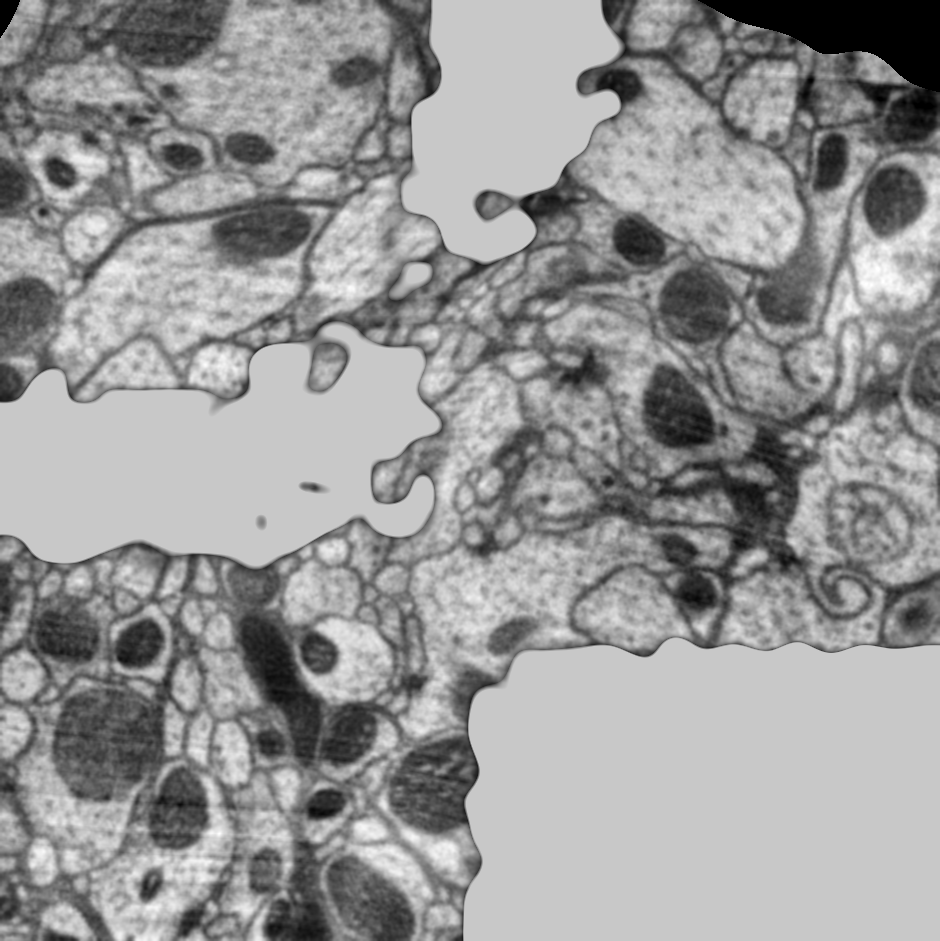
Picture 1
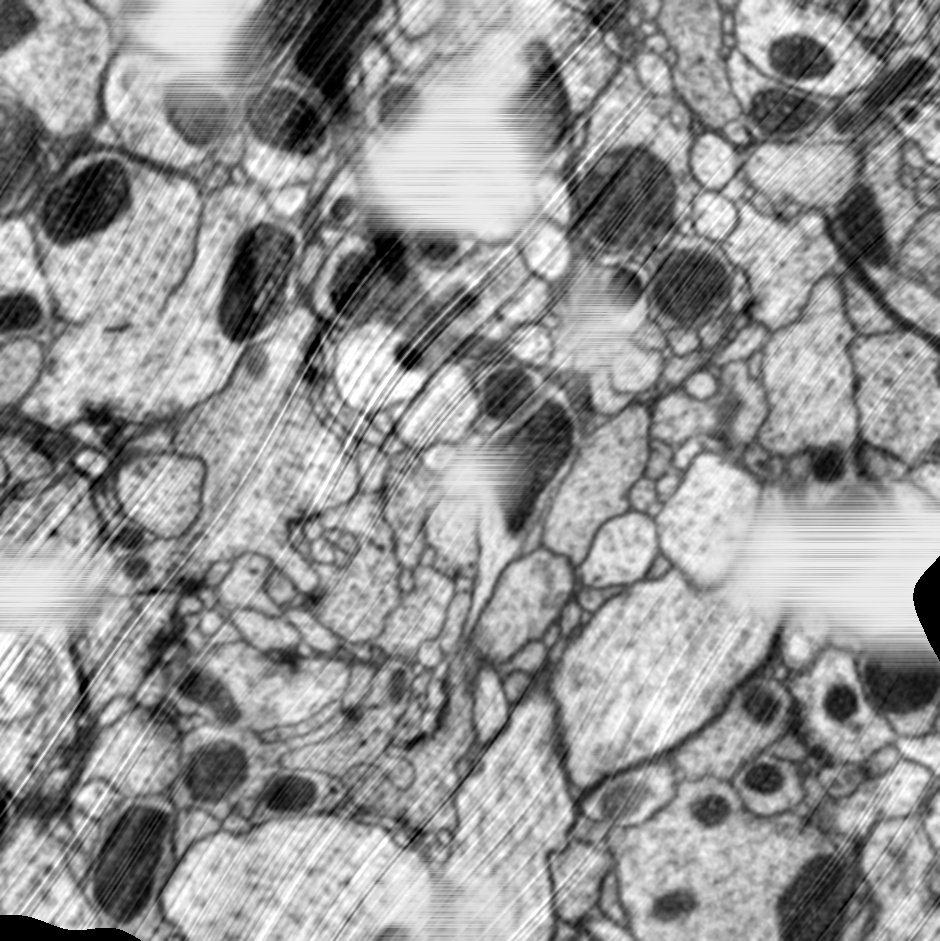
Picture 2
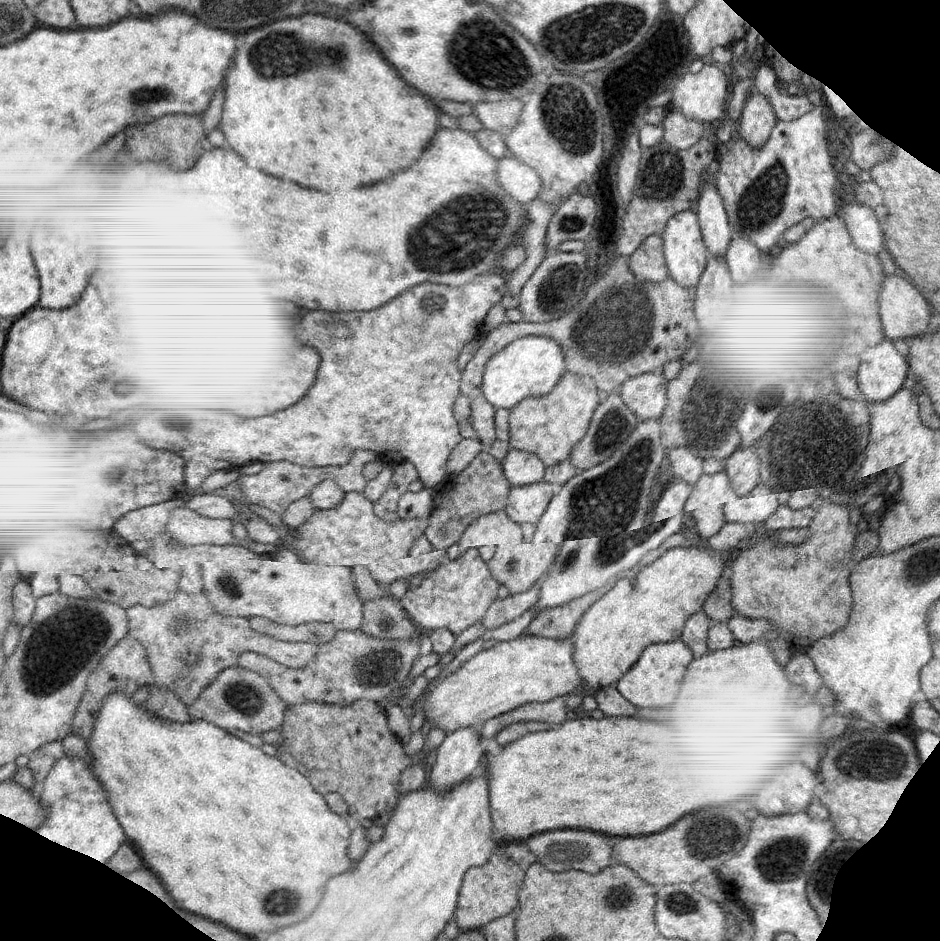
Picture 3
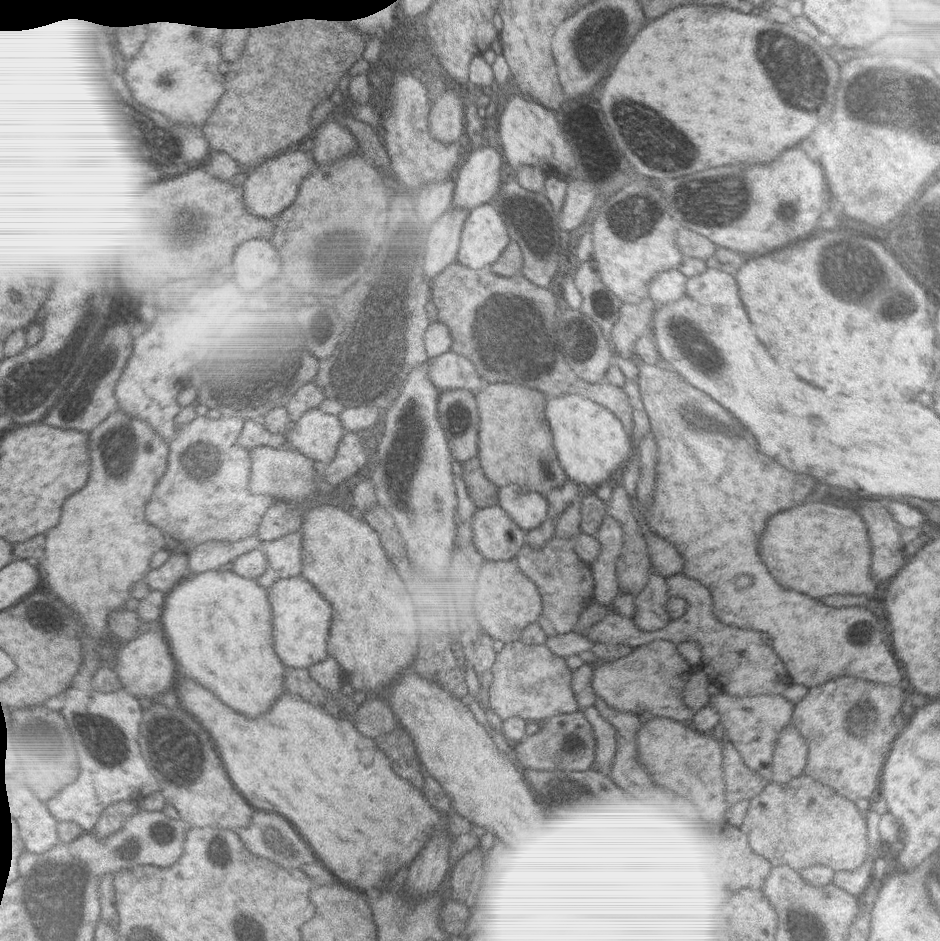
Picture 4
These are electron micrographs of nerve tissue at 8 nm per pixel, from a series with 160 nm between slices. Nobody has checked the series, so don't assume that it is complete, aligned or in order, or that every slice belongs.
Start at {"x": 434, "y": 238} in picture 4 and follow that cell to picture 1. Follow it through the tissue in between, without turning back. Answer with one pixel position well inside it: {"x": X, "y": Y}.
{"x": 184, "y": 686}

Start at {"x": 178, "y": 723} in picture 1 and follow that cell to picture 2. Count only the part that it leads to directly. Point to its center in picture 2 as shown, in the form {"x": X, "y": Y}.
{"x": 555, "y": 199}

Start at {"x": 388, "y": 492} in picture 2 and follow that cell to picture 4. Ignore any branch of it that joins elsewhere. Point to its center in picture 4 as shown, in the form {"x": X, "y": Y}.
{"x": 563, "y": 583}

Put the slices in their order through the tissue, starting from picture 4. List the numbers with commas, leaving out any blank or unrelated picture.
4, 3, 2, 1

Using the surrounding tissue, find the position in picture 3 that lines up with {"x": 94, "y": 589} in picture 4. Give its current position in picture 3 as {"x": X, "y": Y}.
{"x": 844, "y": 715}

